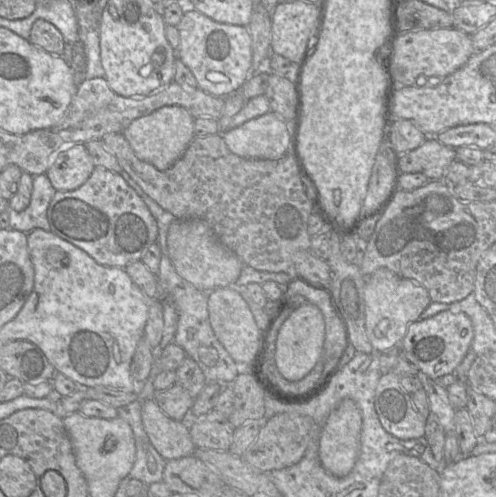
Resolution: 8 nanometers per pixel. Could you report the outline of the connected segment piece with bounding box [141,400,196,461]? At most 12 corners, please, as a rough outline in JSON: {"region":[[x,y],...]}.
{"region":[[154,400],[141,415],[151,444],[166,461],[193,455],[187,422]]}

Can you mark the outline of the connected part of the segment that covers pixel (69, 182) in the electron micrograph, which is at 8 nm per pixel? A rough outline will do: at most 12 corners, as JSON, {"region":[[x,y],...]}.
{"region":[[85,144],[66,146],[45,174],[56,191],[73,191],[94,168]]}

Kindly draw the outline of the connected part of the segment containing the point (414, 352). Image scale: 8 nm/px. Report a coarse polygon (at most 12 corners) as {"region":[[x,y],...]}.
{"region":[[449,310],[410,324],[401,349],[431,379],[454,373],[474,330]]}

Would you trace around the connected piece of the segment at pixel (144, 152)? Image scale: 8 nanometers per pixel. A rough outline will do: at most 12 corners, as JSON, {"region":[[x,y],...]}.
{"region":[[163,106],[123,135],[138,159],[165,171],[195,138],[195,118]]}

